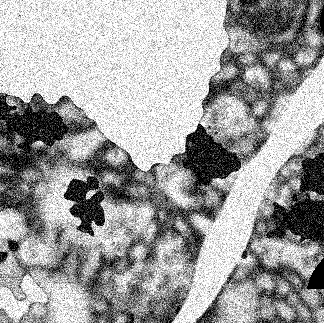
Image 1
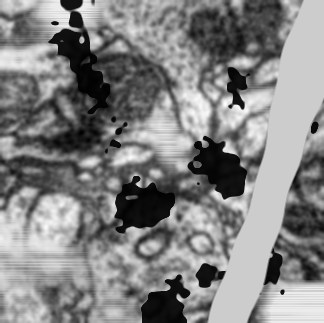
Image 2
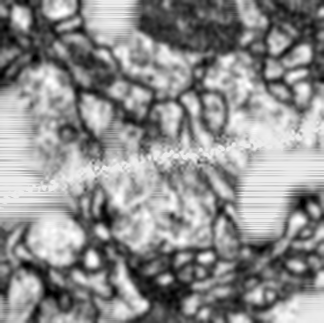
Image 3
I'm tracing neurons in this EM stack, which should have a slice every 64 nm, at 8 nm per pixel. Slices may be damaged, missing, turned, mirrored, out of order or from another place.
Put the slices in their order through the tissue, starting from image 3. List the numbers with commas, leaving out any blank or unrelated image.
3, 1, 2

